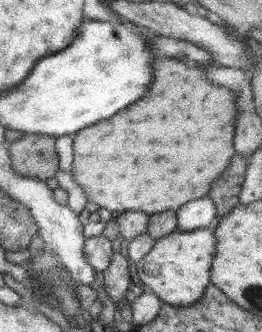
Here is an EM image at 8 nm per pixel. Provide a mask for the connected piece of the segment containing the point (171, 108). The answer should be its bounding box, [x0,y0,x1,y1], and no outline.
[70,57,234,216]

